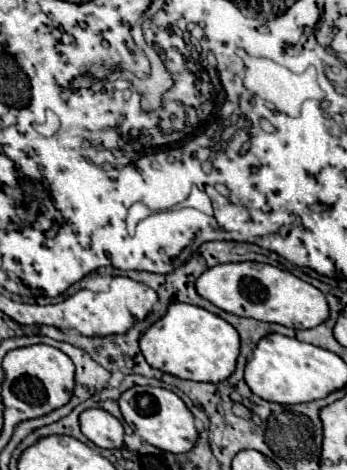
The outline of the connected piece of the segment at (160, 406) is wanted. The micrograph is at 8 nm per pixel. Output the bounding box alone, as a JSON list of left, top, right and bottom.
[118,386,198,454]

